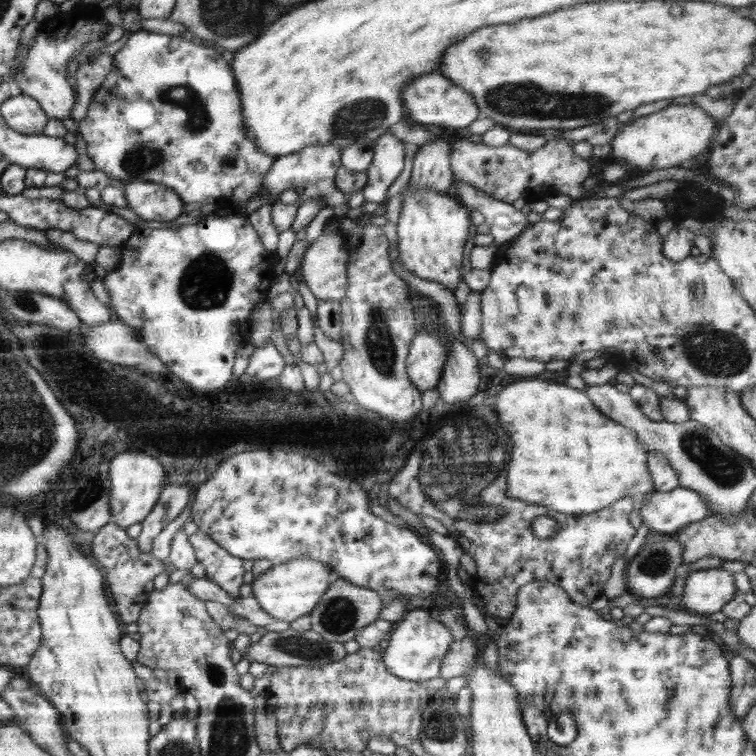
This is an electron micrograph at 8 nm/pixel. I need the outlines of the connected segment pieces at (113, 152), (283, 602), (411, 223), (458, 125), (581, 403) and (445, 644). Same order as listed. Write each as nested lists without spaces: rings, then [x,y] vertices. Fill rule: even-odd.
[[[139,30],[131,33],[129,40],[126,40],[124,47],[118,50],[113,56],[113,67],[110,69],[106,80],[96,90],[90,106],[88,106],[86,116],[78,121],[78,130],[86,142],[86,154],[94,162],[95,170],[106,172],[110,178],[125,182],[132,180],[142,180],[142,182],[154,182],[171,188],[185,203],[217,203],[218,205],[232,204],[236,207],[238,204],[246,202],[266,193],[264,189],[264,176],[277,160],[274,155],[266,154],[260,151],[260,147],[252,140],[248,140],[246,129],[244,129],[244,117],[242,116],[242,99],[240,98],[240,87],[229,62],[224,60],[219,49],[212,44],[196,44],[184,37],[178,37],[166,33],[149,32]]]
[[[298,557],[273,565],[264,574],[256,576],[252,582],[252,596],[273,618],[294,625],[297,619],[314,610],[334,578],[328,563],[308,557]]]
[[[410,185],[402,188],[402,209],[400,218],[396,226],[398,227],[398,246],[399,260],[412,275],[427,281],[435,281],[444,285],[452,292],[457,289],[458,282],[463,280],[462,276],[462,259],[464,254],[465,243],[468,235],[471,233],[470,212],[464,203],[460,202],[457,197],[452,197],[446,193],[437,193],[432,189],[416,189]]]
[[[438,70],[416,76],[410,84],[406,84],[400,90],[400,97],[410,111],[410,120],[431,128],[441,127],[449,131],[456,130],[456,134],[464,133],[476,118],[481,117],[474,95],[456,85],[452,79],[446,78]]]
[[[532,378],[532,380],[522,380],[522,382],[508,384],[508,386],[504,386],[500,392],[498,392],[493,410],[498,414],[500,426],[504,428],[504,432],[508,434],[508,438],[510,438],[510,442],[512,442],[512,458],[510,458],[510,466],[508,466],[506,488],[508,498],[518,498],[518,500],[528,502],[528,504],[550,507],[553,511],[558,511],[565,515],[587,515],[591,512],[599,511],[608,505],[612,505],[612,503],[620,500],[622,497],[634,496],[635,494],[644,495],[655,490],[646,461],[647,452],[644,450],[643,445],[640,444],[636,433],[624,425],[618,424],[618,422],[604,416],[604,414],[596,408],[595,403],[593,403],[582,390],[572,388],[564,383],[560,384],[560,382],[546,382],[546,380],[536,380],[536,378]]]
[[[422,608],[408,610],[404,617],[394,626],[388,647],[384,650],[382,660],[388,672],[404,680],[422,682],[440,676],[442,657],[448,652],[452,641],[457,639],[448,627],[436,620],[433,613]]]

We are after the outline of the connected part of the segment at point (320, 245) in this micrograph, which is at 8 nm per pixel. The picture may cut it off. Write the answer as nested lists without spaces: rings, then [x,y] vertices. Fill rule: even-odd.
[[[344,232],[322,233],[305,252],[302,277],[317,300],[342,301],[348,288],[347,269],[353,248],[344,245]]]

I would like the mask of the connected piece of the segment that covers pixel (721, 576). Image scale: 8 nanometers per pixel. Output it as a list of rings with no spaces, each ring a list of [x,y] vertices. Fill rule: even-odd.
[[[722,567],[690,572],[680,580],[684,584],[683,608],[705,616],[718,612],[739,591],[734,574]]]

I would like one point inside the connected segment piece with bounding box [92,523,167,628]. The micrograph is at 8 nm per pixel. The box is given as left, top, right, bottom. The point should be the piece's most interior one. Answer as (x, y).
(130, 572)

